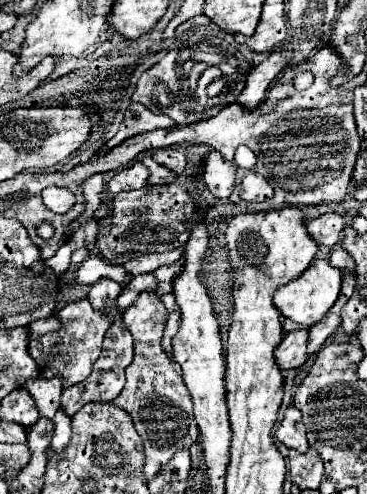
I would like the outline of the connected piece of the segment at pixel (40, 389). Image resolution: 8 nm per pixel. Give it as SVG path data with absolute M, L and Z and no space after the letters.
M44 376L32 380L26 384L26 390L34 396L36 408L40 418L48 418L52 420L56 410L60 408L60 394L62 394L62 378L50 378L46 380Z

